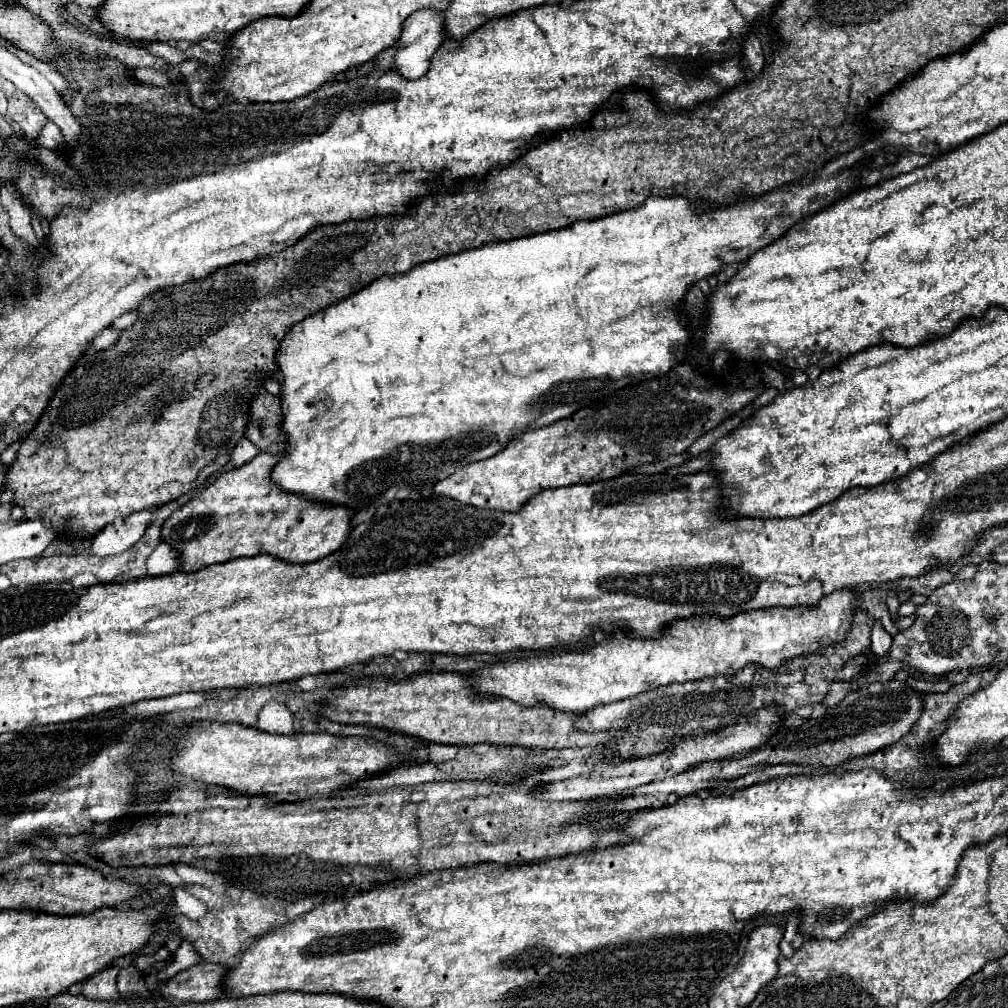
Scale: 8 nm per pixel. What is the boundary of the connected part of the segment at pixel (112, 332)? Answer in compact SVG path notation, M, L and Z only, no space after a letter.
M106 328L106 330L102 330L102 332L94 338L92 348L94 348L94 350L108 348L108 346L112 346L118 338L120 338L120 330L116 330L116 328Z

